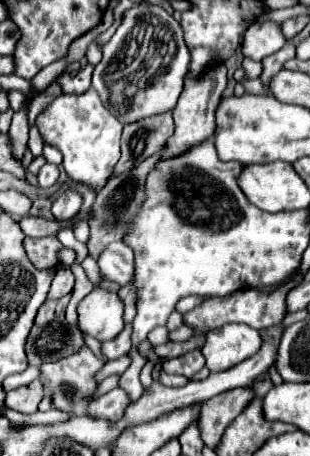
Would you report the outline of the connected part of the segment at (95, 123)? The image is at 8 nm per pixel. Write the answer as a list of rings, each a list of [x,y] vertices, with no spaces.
[[[89,88],[83,94],[57,96],[35,120],[45,144],[57,148],[63,154],[63,168],[73,180],[81,180],[93,192],[99,192],[109,180],[113,166],[119,158],[119,138],[123,124],[103,106],[97,92]]]

